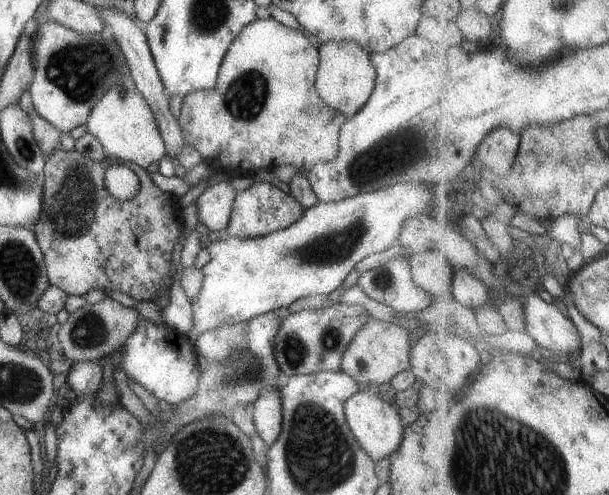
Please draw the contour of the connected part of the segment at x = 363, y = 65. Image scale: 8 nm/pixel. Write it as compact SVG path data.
M354 40L342 42L328 41L317 49L318 65L315 73L314 88L322 104L340 112L345 119L352 117L370 97L375 86L375 72L366 54Z

